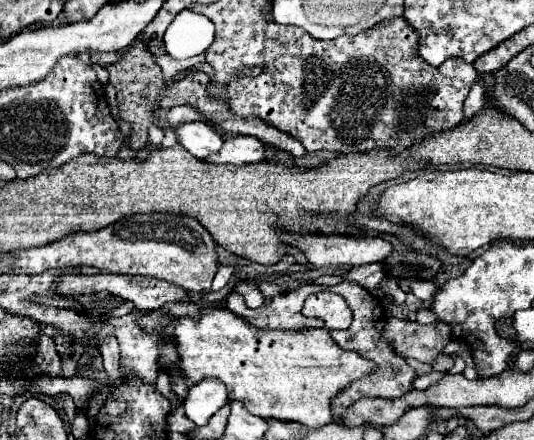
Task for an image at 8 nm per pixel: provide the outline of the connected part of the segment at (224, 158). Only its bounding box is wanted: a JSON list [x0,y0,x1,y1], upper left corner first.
[207,136,265,164]

